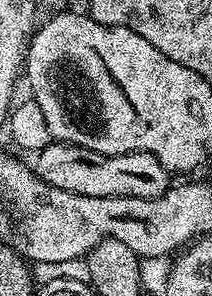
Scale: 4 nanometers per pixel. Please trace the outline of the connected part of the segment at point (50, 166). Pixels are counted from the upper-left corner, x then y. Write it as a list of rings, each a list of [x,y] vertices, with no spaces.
[[[50,141],[35,155],[36,175],[54,188],[74,192],[82,196],[103,198],[157,198],[166,193],[170,185],[170,172],[156,157],[146,152],[119,154],[105,158],[98,152],[90,152],[69,142]]]

